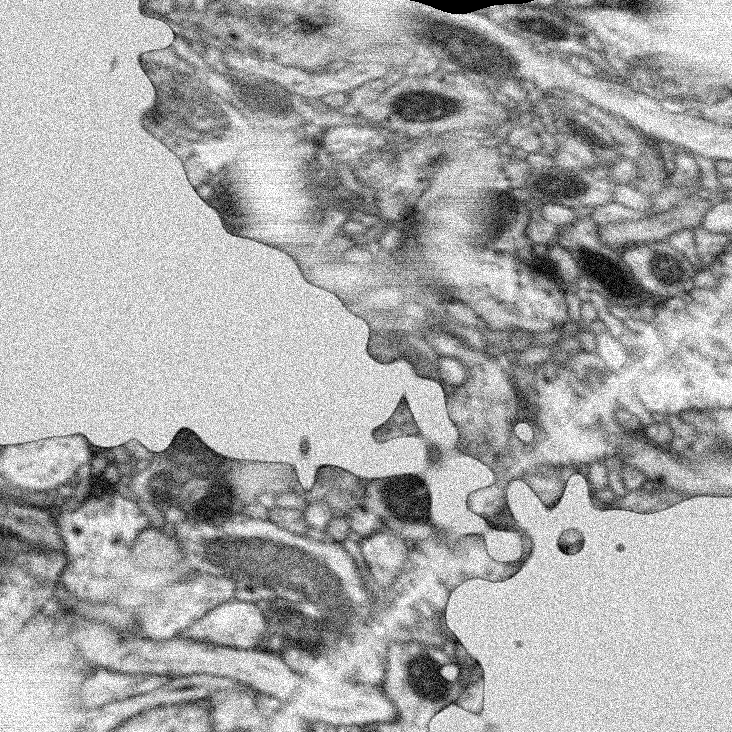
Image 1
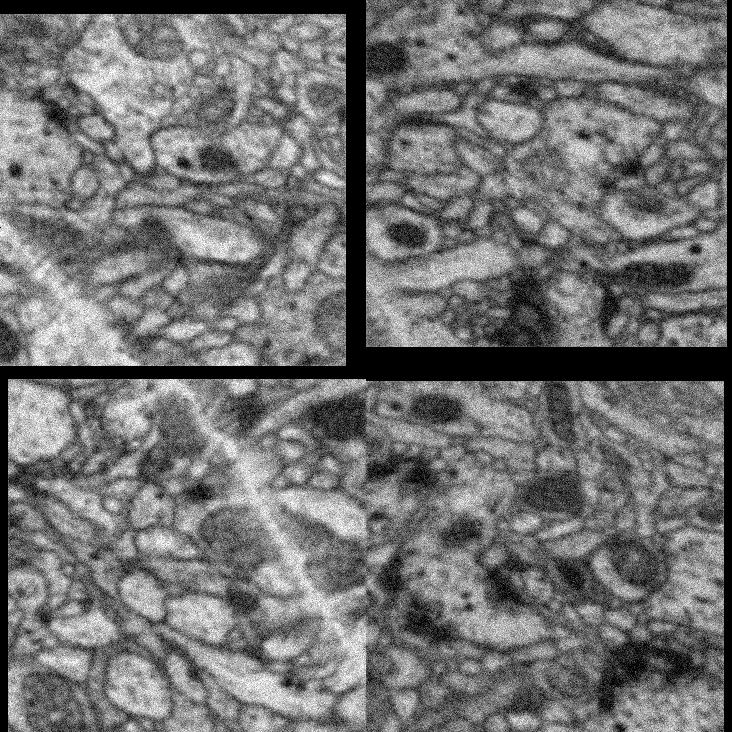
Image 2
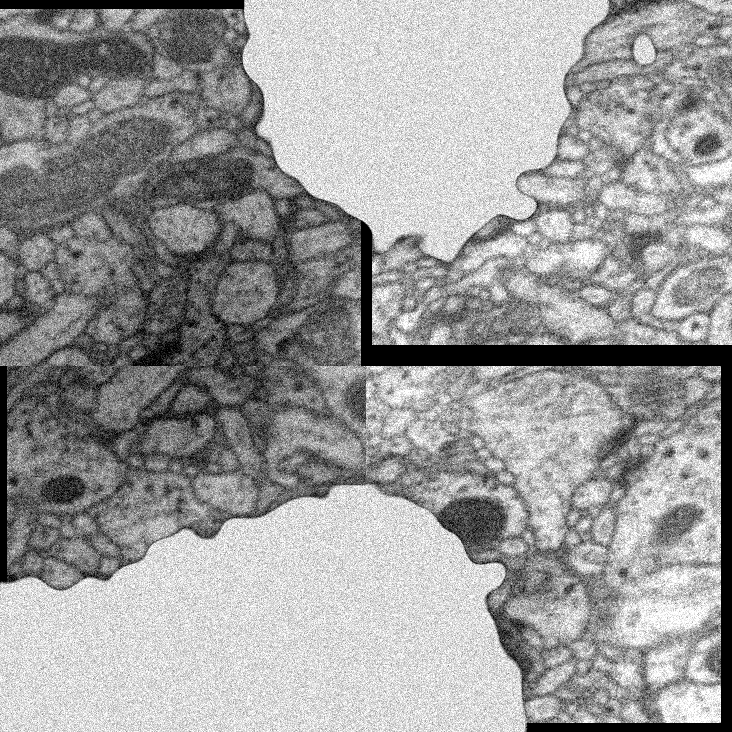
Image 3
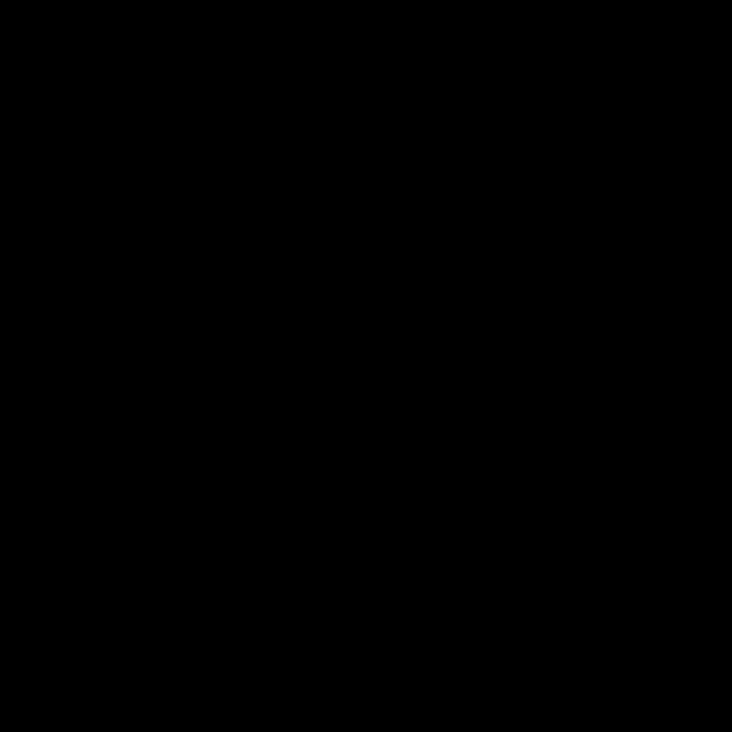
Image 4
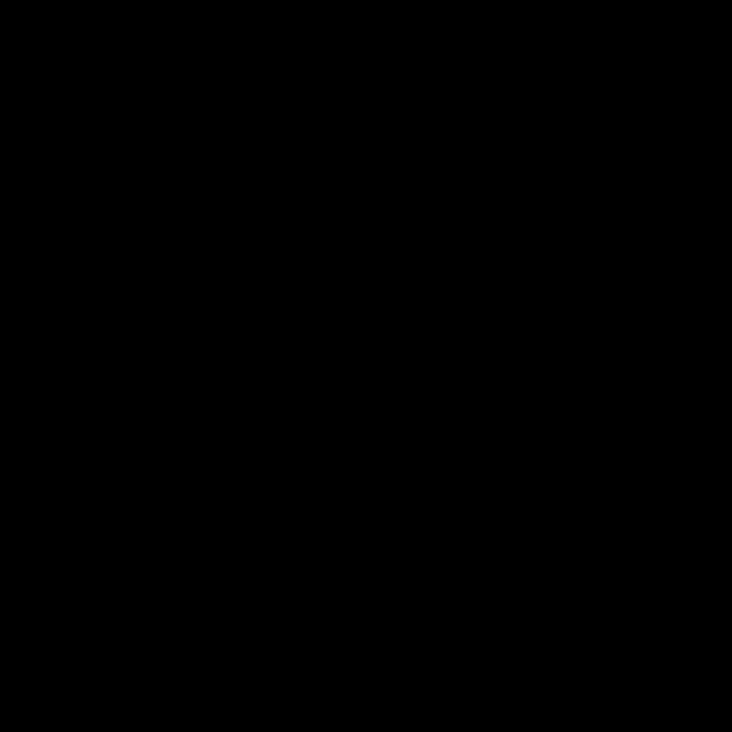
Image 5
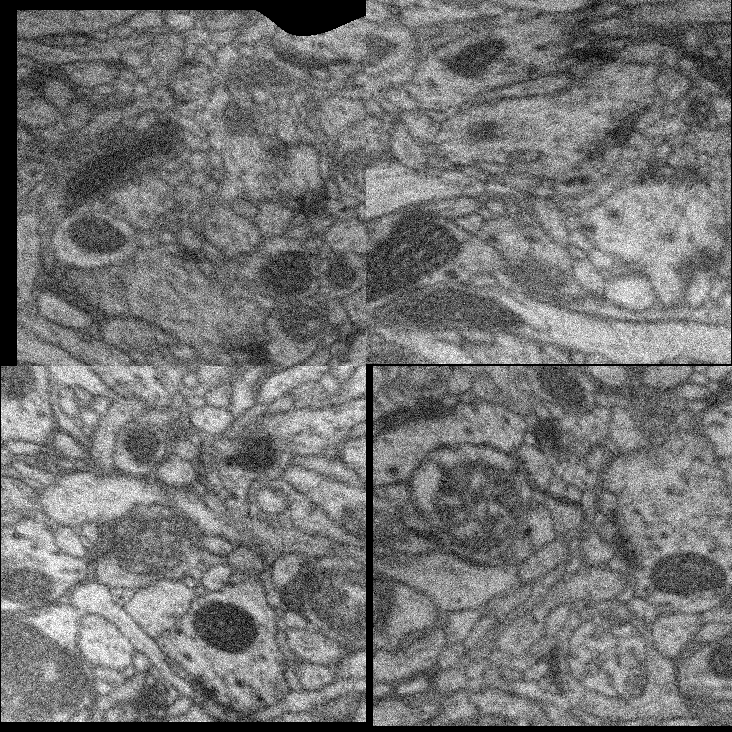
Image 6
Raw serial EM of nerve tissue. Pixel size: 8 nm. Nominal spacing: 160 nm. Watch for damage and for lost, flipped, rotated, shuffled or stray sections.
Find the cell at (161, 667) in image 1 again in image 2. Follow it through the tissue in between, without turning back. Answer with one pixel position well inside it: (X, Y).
(241, 674)

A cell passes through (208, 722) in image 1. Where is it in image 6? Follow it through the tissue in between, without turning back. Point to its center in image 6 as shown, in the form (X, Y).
(103, 642)

